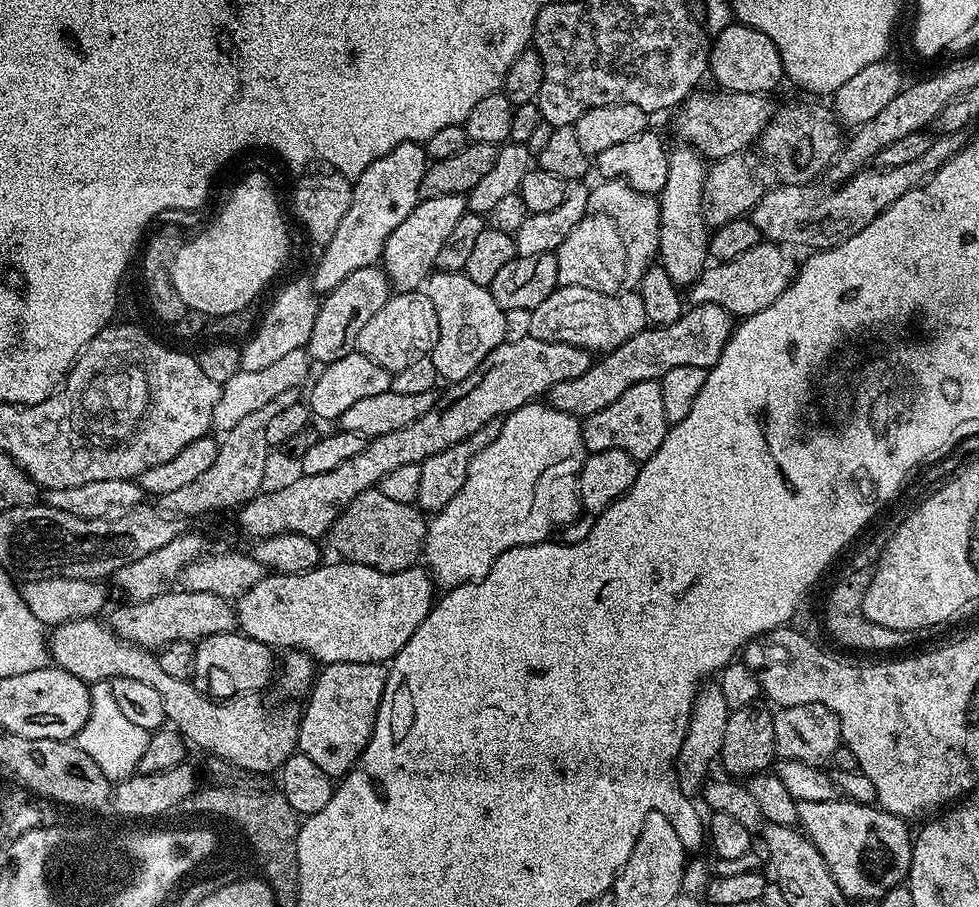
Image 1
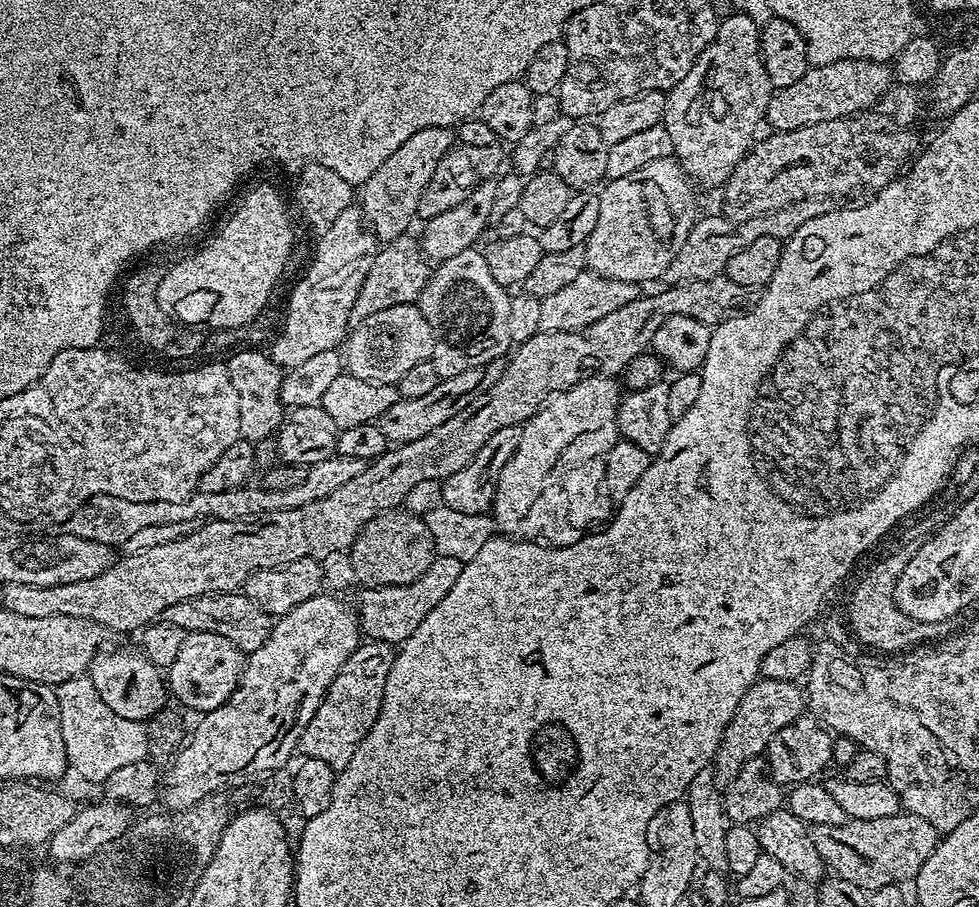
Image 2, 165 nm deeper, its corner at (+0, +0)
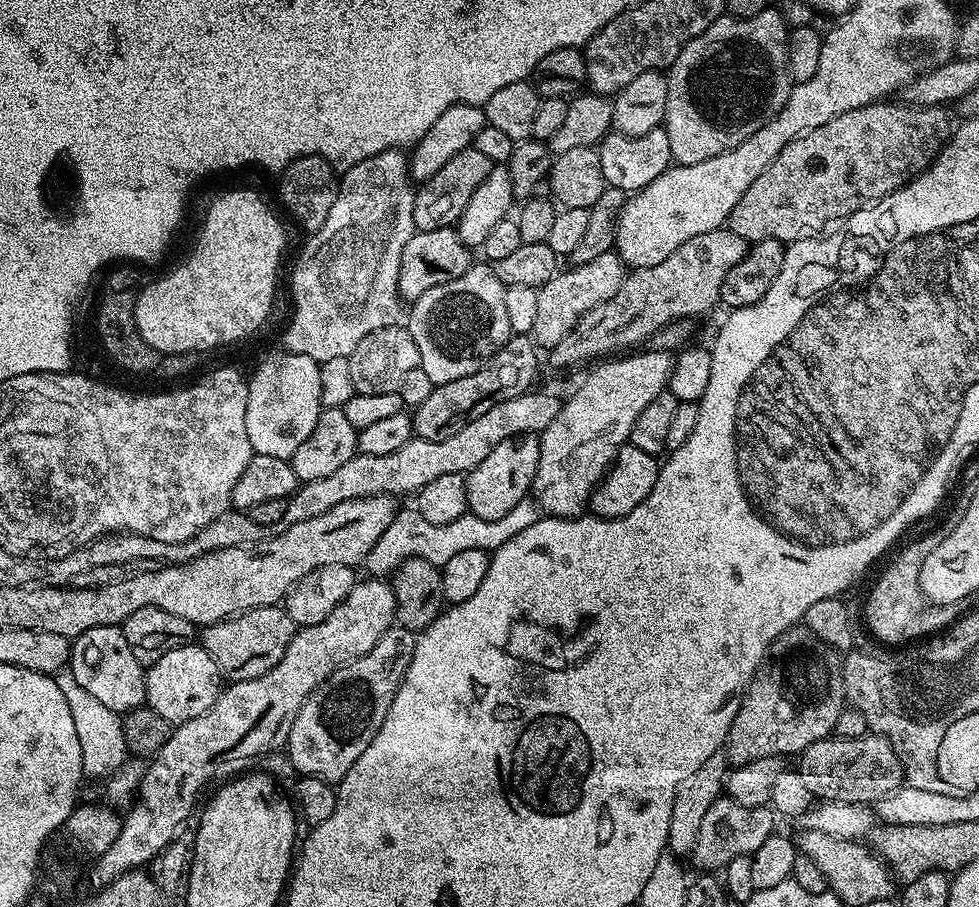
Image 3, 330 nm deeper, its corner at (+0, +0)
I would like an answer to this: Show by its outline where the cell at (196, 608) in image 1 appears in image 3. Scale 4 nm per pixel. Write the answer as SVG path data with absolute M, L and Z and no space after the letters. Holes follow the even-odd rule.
M283 607L252 608L249 612L229 616L227 620L203 625L198 643L206 650L206 654L210 654L210 658L216 660L221 677L225 681L235 682L258 678L266 674L266 670L274 670L297 630L298 625Z

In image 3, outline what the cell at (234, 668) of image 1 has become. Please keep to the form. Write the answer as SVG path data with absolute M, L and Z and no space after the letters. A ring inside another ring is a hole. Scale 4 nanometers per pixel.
M196 642L178 646L178 650L170 650L170 654L162 654L158 662L147 665L144 681L147 707L172 726L206 715L222 691L222 677L216 660Z

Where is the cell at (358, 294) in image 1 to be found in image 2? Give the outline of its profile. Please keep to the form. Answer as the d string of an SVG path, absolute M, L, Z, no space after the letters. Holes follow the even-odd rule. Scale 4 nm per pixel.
M405 234L397 240L389 240L377 251L370 270L360 286L360 293L350 310L349 325L361 324L370 314L379 314L381 310L390 310L390 306L416 304L422 290L428 285L430 275L429 261L424 259L420 245L411 235Z

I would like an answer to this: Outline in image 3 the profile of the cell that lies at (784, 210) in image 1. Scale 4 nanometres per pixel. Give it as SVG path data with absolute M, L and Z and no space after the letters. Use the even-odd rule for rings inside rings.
M725 226L710 230L706 234L698 234L698 238L690 238L690 242L682 242L682 246L678 246L678 250L670 254L670 258L658 262L658 266L646 266L629 271L622 282L622 290L618 290L614 298L602 302L602 306L594 306L594 310L587 312L576 323L574 330L570 330L566 338L562 338L562 342L558 342L550 349L553 366L572 368L575 364L586 363L587 360L595 361L597 358L608 358L613 354L635 349L648 341L660 328L673 324L675 320L697 318L696 316L710 311L712 307L717 307L720 304L722 278L726 278L727 272L732 267L738 266L738 262L742 262L749 247L749 241L742 239Z

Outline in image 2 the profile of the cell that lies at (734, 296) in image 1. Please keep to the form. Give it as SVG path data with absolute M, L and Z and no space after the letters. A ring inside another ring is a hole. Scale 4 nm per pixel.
M718 275L713 280L695 280L685 284L664 286L661 292L656 292L653 296L642 294L634 302L626 302L626 306L614 310L614 314L606 314L606 318L598 318L598 322L594 322L580 332L539 331L534 338L515 345L514 351L507 357L508 365L501 370L500 377L496 381L493 379L475 399L459 408L454 418L442 422L442 426L430 430L430 434L417 438L415 442L389 447L388 451L383 452L377 460L367 461L362 474L346 482L346 486L334 490L334 494L326 494L326 498L318 498L318 502L310 502L294 510L278 510L269 516L259 517L257 520L208 520L196 526L201 526L201 528L193 527L184 537L176 541L163 543L162 546L153 546L148 550L117 559L116 564L107 568L102 574L98 574L98 578L86 578L86 582L66 582L62 586L5 584L2 588L3 607L14 614L22 614L22 618L54 618L55 616L86 618L90 622L98 622L106 630L112 631L113 628L116 632L136 634L147 628L149 624L159 621L165 610L174 606L174 602L186 602L186 598L211 596L213 592L235 592L243 589L248 577L258 568L280 568L284 564L298 562L298 558L311 556L323 561L324 556L332 556L335 552L347 553L356 540L356 535L380 513L399 509L404 503L406 494L410 494L410 489L417 482L427 480L442 482L450 478L450 474L458 474L458 470L462 470L462 466L466 466L466 462L470 462L470 458L474 458L474 454L478 454L478 450L486 446L490 434L506 426L524 425L544 401L555 396L557 392L570 390L586 378L619 377L626 370L626 366L630 366L630 362L638 358L638 354L651 349L652 339L658 326L662 326L662 322L666 322L671 316L692 318L694 322L715 326L745 311L749 303L748 296L749 293L744 288L734 286L734 282L724 279L723 275Z

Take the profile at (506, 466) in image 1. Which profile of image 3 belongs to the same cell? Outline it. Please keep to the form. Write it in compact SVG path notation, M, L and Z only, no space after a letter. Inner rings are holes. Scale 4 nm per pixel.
M640 351L597 363L584 385L561 403L550 426L539 433L540 461L532 492L547 515L575 518L589 507L592 493L604 479L616 449L629 443L638 414L666 391L673 357L667 352Z

